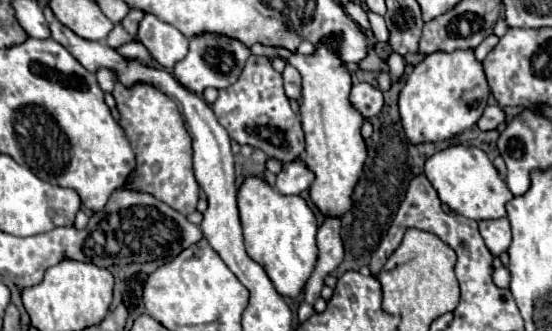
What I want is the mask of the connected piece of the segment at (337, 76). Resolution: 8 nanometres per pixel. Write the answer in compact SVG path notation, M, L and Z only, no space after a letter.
M317 45L315 55L285 55L283 59L287 59L303 77L303 95L299 105L307 143L305 163L315 173L315 181L309 189L311 201L323 215L341 217L341 211L349 207L353 183L357 183L357 175L361 175L361 167L365 163L365 141L361 137L361 125L365 119L349 107L349 71L329 45Z

